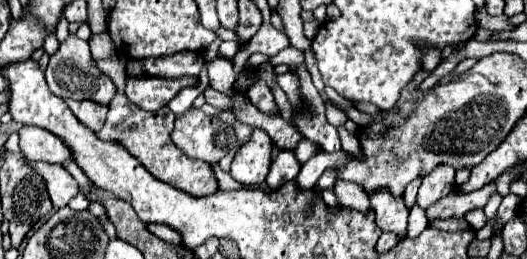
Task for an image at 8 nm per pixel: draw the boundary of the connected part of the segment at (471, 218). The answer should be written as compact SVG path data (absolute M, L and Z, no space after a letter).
M475 208L475 210L471 210L471 212L467 212L465 216L463 216L463 220L467 220L475 230L479 230L479 228L483 228L485 226L485 222L487 222L487 216L483 214L483 210L481 208Z

